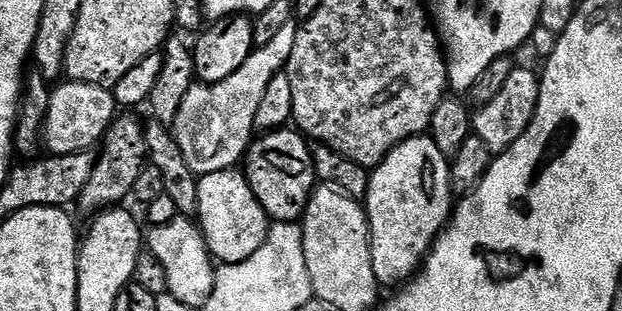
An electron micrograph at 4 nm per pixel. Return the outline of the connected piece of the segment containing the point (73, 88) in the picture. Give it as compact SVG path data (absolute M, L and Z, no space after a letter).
M72 81L58 82L49 93L43 136L44 150L50 155L92 152L104 140L118 111L117 102L113 99L113 93L109 87Z

